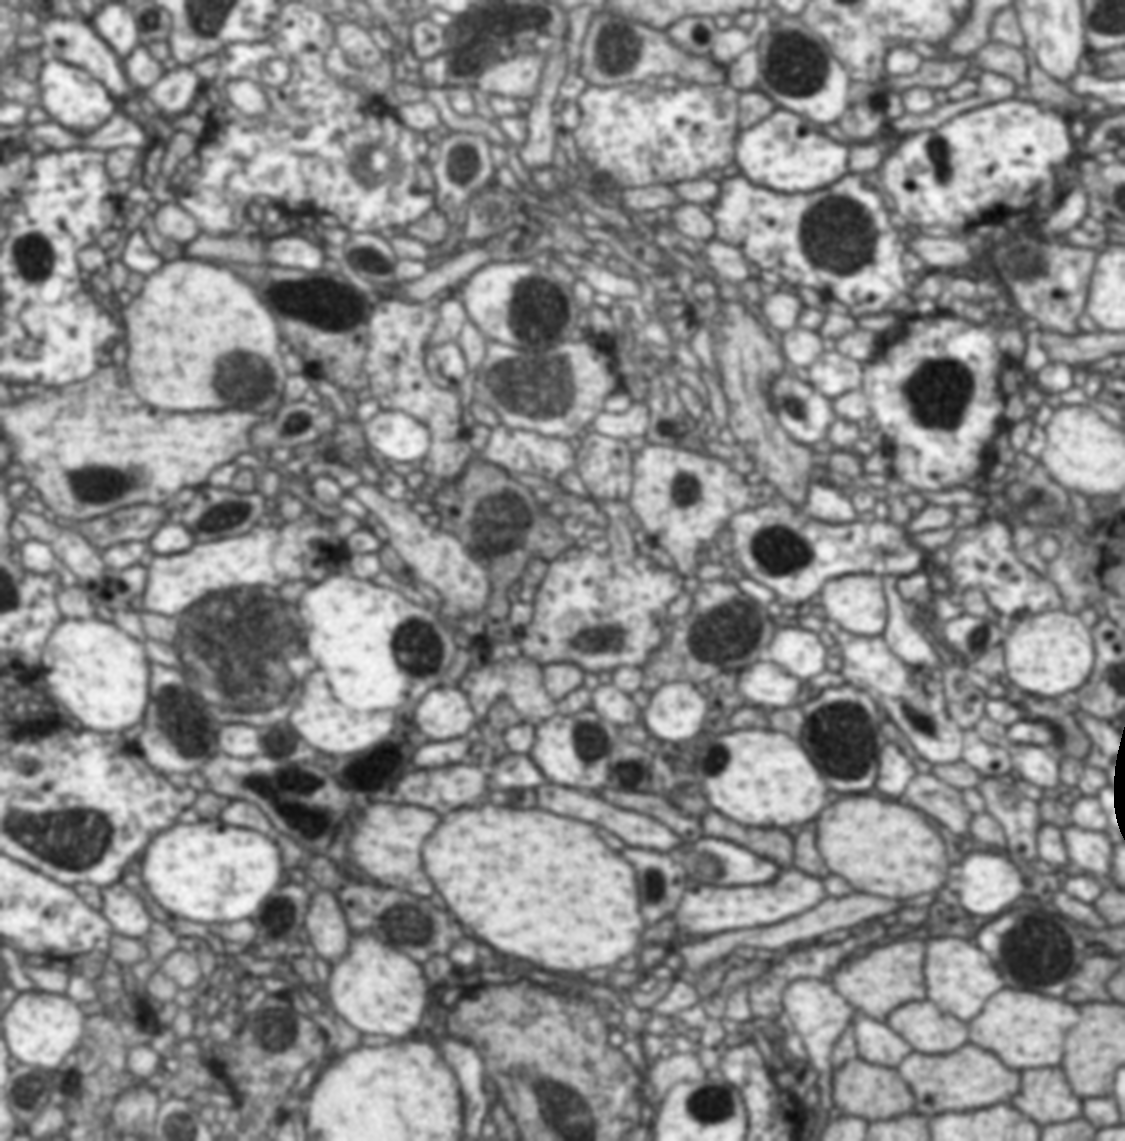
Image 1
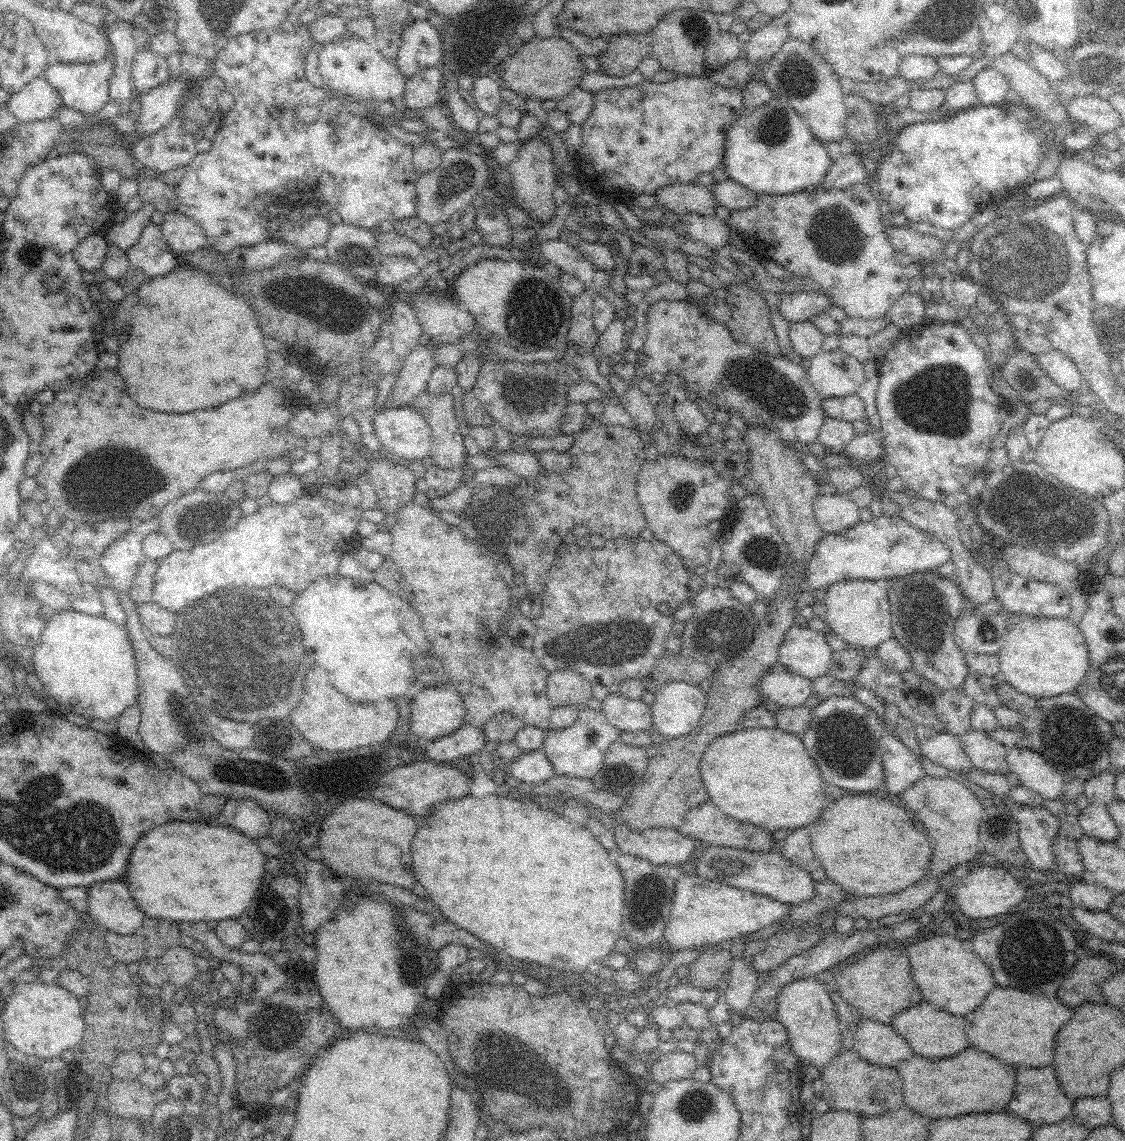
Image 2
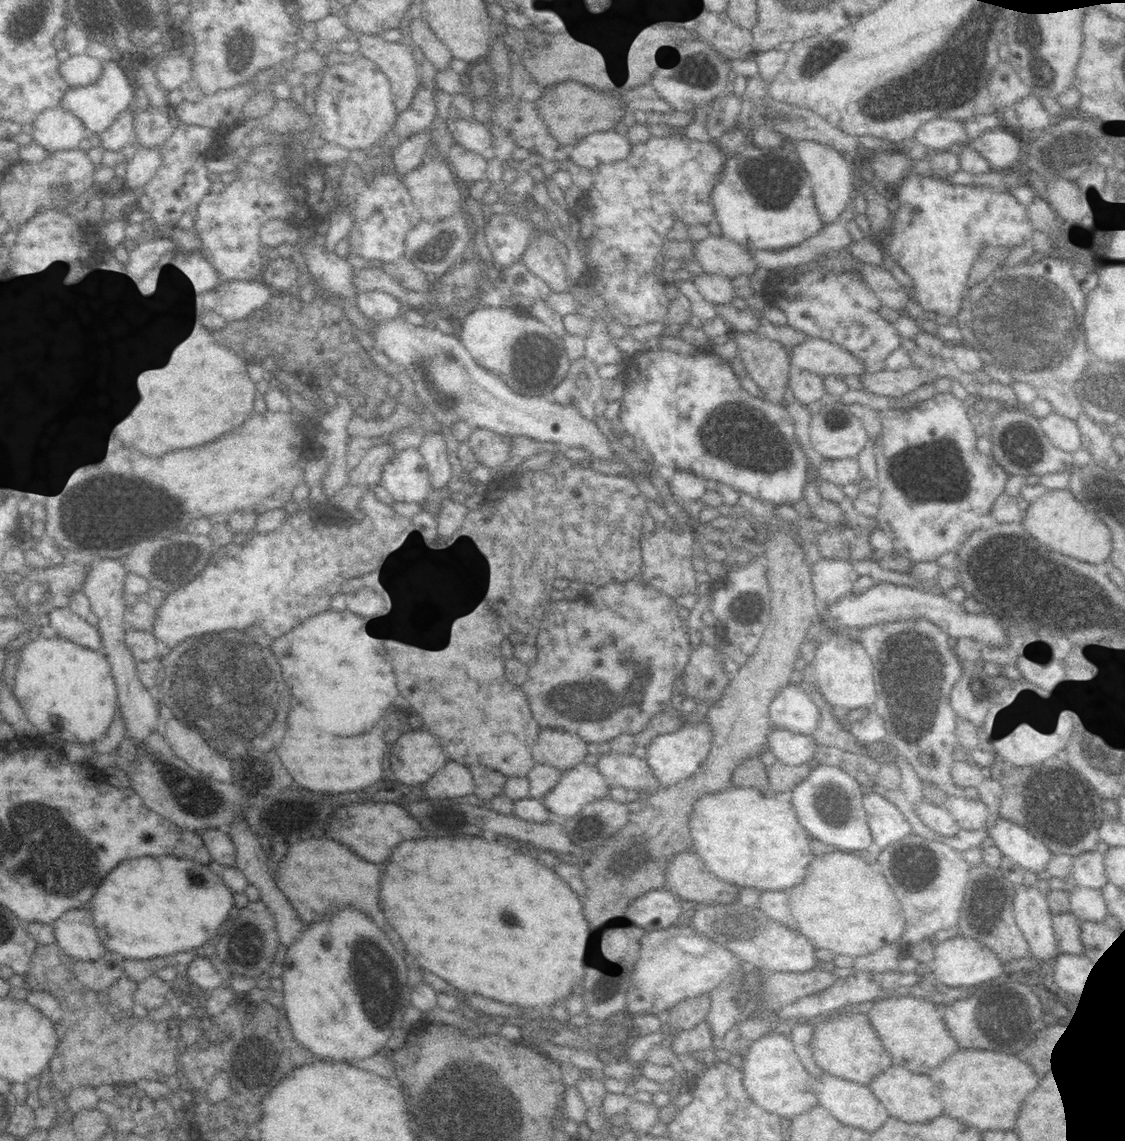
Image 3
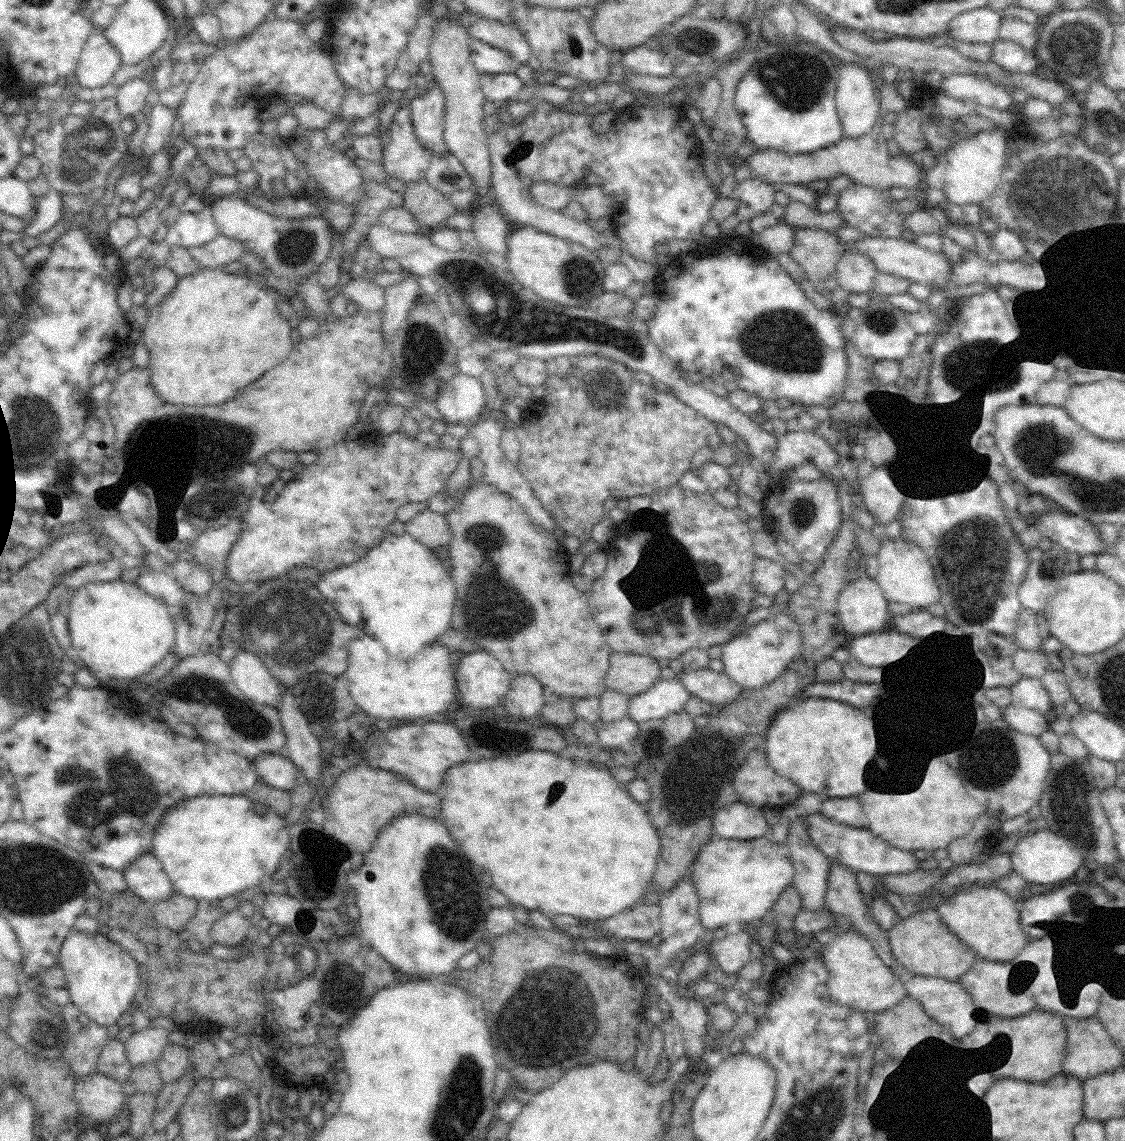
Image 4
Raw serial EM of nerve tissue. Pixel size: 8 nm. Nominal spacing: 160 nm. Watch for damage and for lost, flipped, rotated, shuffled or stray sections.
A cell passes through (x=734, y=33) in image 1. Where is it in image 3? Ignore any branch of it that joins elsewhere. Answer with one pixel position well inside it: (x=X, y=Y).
(x=725, y=113)

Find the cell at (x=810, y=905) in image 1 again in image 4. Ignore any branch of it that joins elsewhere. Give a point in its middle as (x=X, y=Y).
(x=737, y=881)

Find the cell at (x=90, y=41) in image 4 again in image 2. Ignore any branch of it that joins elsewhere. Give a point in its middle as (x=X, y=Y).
(x=38, y=101)

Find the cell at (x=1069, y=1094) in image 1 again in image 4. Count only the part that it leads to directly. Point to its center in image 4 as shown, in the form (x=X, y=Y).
(x=1091, y=1051)

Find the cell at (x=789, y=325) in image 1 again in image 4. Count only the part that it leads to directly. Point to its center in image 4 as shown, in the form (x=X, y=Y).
(x=902, y=258)

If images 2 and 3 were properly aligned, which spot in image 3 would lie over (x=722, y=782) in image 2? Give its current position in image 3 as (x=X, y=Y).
(x=705, y=837)

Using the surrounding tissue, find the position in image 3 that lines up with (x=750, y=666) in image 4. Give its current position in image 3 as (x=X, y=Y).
(x=682, y=759)

